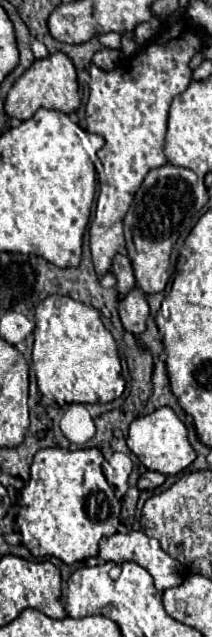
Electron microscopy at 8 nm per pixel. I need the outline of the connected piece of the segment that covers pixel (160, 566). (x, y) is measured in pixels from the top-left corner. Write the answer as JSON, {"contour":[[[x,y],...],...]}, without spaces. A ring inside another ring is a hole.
{"contour":[[[132,531],[132,533],[124,533],[124,535],[116,533],[116,535],[110,535],[110,537],[104,537],[100,541],[100,553],[98,553],[98,557],[102,561],[112,561],[112,563],[132,561],[132,563],[142,565],[154,577],[154,585],[156,585],[158,591],[166,591],[168,587],[178,587],[184,581],[184,577],[186,577],[184,565],[180,561],[172,559],[168,553],[164,553],[162,547],[160,547],[160,543],[156,539],[146,537],[142,531]]]}

